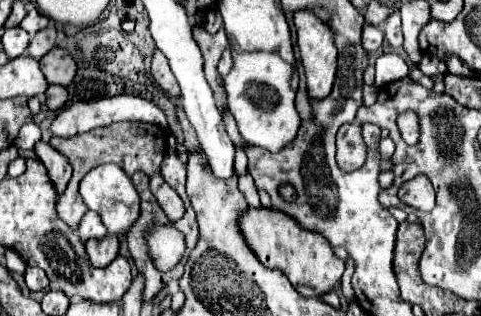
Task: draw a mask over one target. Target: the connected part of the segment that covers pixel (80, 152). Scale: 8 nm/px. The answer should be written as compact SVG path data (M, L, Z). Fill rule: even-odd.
M117 122L117 124L95 128L91 132L77 134L71 138L53 136L49 143L73 164L73 176L69 180L69 196L79 194L79 182L83 180L85 172L93 170L99 164L115 162L129 176L133 176L139 170L149 174L150 190L171 222L179 220L184 215L185 208L181 198L165 183L160 173L161 156L165 150L165 132L163 130L157 130L155 126L141 124L141 122Z

